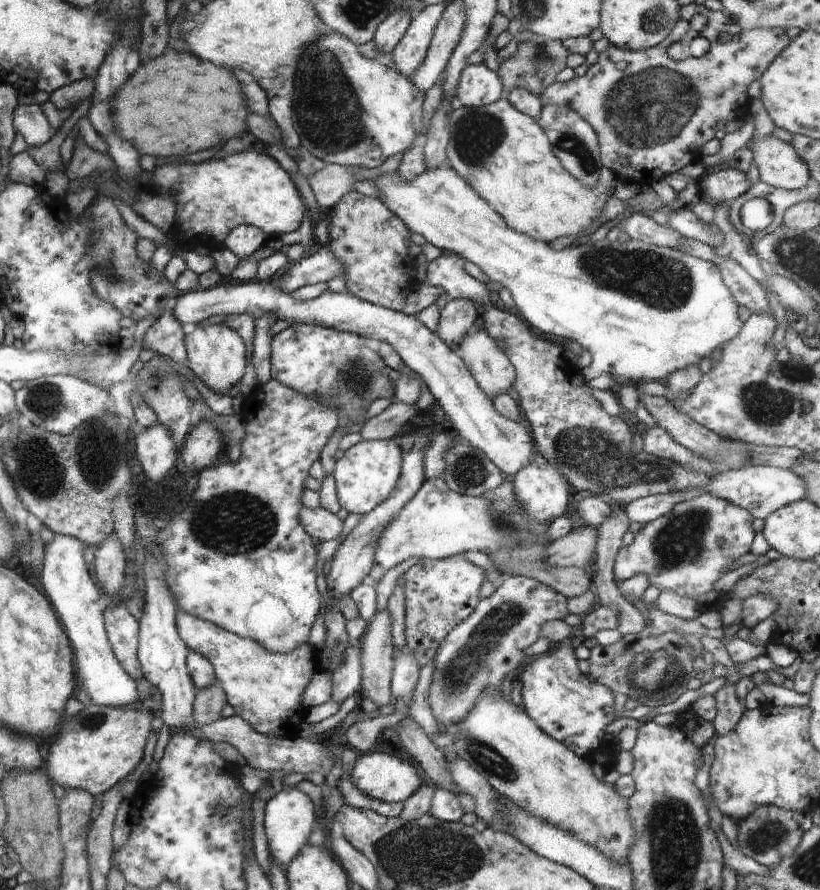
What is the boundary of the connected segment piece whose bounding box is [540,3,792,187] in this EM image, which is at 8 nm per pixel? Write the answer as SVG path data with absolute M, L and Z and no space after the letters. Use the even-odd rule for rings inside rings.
M696 3L687 5L680 16L682 17L676 21L670 34L658 46L646 50L623 51L610 44L598 55L597 62L589 66L583 76L574 77L565 83L556 81L540 94L542 104L556 103L569 106L591 124L597 136L606 177L611 181L626 180L638 186L650 187L653 182L677 173L692 162L693 155L699 148L714 138L718 122L727 123L743 118L750 101L748 86L764 74L774 58L792 39L790 31L778 27L742 30L726 12L712 11ZM696 13L701 13L707 20L706 29L701 32L690 28L689 17ZM722 32L730 34L730 40L726 44L718 42L718 36ZM697 36L702 36L710 42L710 47L703 56L674 61L666 54L673 42L690 44Z

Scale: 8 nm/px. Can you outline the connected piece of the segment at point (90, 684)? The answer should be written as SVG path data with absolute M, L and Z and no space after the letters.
M55 533L54 538L45 544L41 566L39 580L46 596L53 601L62 624L66 626L66 632L72 640L71 647L77 656L78 676L82 680L80 690L84 688L80 694L84 694L87 702L100 706L123 707L140 702L134 679L122 668L116 653L110 650L108 632L104 632L100 590L92 582L84 562L84 543L76 537Z

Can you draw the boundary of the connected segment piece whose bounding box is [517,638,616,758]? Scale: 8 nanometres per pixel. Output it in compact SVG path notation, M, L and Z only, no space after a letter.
M567 638L544 654L530 656L517 679L522 683L525 713L550 738L566 745L574 754L590 757L603 744L606 728L615 718L614 692L590 680L578 669L575 648L578 640Z

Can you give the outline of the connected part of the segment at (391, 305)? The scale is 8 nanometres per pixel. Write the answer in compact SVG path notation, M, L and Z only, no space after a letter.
M352 190L335 204L334 215L328 229L330 232L328 248L341 262L347 291L363 301L383 305L393 311L402 311L408 295L419 285L415 277L419 259L414 259L408 253L408 239L412 232L404 222L390 212L390 209L380 199Z

